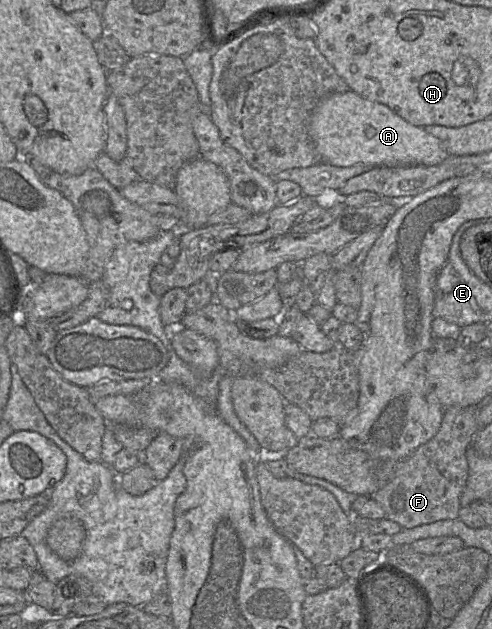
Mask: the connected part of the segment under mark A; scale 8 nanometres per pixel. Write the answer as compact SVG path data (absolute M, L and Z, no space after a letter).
M352 90L324 97L310 118L309 134L322 158L334 166L365 163L375 166L441 163L449 154L441 141L396 114L388 106L363 98Z

